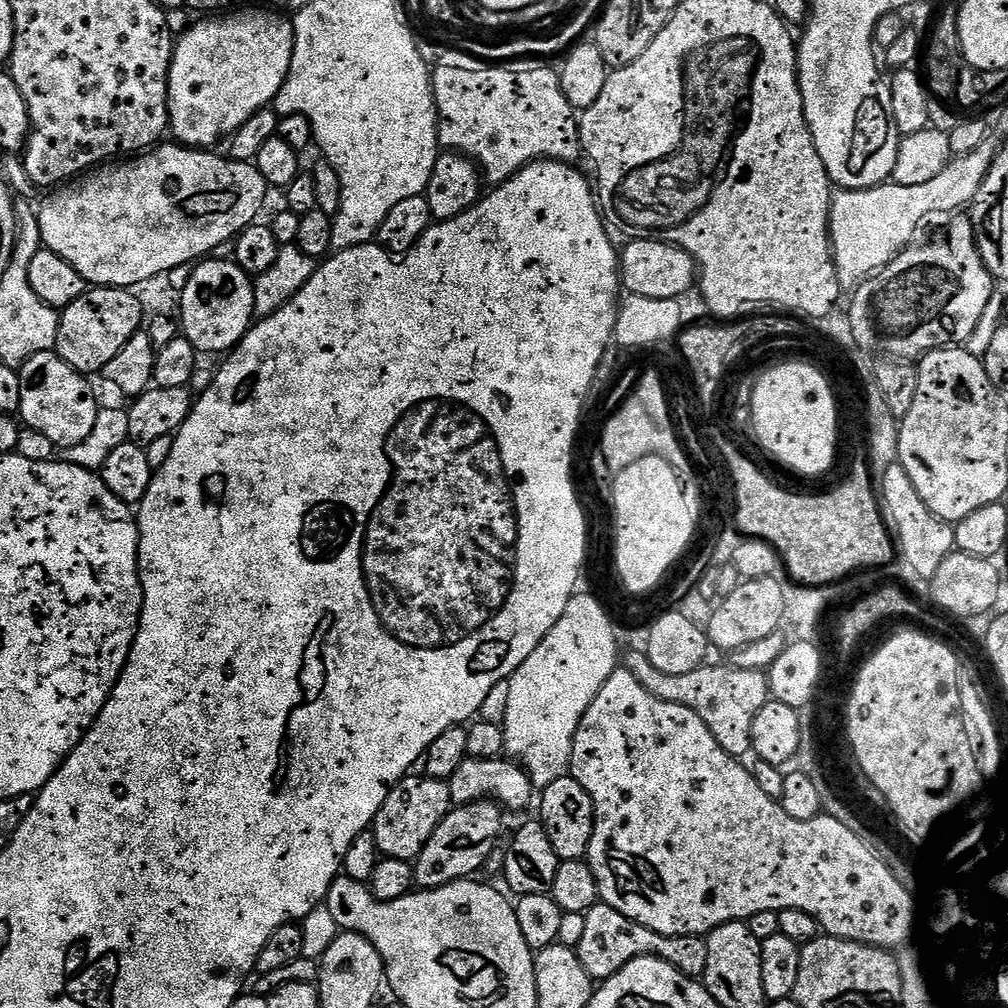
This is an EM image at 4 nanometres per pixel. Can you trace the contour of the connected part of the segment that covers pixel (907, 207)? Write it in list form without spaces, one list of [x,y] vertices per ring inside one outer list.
[[[999,139],[984,140],[978,150],[955,157],[942,174],[937,174],[922,186],[898,186],[885,182],[876,188],[837,191],[832,198],[828,234],[832,238],[832,261],[836,264],[841,289],[855,289],[856,285],[885,268],[898,253],[909,247],[913,243],[911,232],[919,220],[935,212],[952,212],[963,204],[964,207],[971,205],[1000,146]]]

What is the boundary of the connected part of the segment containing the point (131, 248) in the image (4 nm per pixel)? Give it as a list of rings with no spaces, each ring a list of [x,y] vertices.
[[[179,142],[171,143],[161,143],[159,146],[137,155],[135,159],[124,158],[119,162],[108,162],[103,166],[97,166],[83,173],[79,178],[49,191],[45,195],[48,197],[38,204],[43,247],[66,258],[66,262],[70,262],[70,266],[74,266],[78,270],[78,274],[82,274],[82,278],[88,281],[89,285],[129,289],[135,283],[145,281],[146,278],[151,278],[156,274],[172,274],[175,273],[175,268],[180,268],[183,264],[191,265],[193,262],[205,259],[209,254],[215,253],[212,252],[215,248],[222,247],[227,240],[228,243],[235,241],[242,229],[249,228],[251,224],[257,223],[261,219],[260,211],[263,210],[264,203],[268,200],[270,189],[266,178],[262,178],[262,174],[256,169],[255,163],[247,160],[233,160],[224,154],[215,156],[215,151],[189,148]]]

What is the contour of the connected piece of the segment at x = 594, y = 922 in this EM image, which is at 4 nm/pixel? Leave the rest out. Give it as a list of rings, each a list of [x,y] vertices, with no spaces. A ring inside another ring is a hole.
[[[598,902],[589,912],[584,913],[586,927],[582,930],[582,942],[578,942],[576,953],[582,966],[592,975],[593,981],[603,982],[608,980],[626,962],[643,956],[657,956],[670,962],[682,974],[693,978],[703,977],[706,970],[707,939],[698,936],[667,936],[658,934],[630,918],[626,914],[618,914],[606,903]]]

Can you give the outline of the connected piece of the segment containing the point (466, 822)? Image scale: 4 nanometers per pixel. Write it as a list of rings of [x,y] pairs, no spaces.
[[[486,799],[475,800],[472,804],[453,807],[442,818],[438,830],[430,834],[430,842],[414,861],[414,884],[417,889],[441,888],[455,880],[466,880],[477,875],[476,871],[488,860],[496,839],[504,824],[500,821],[501,805]]]

